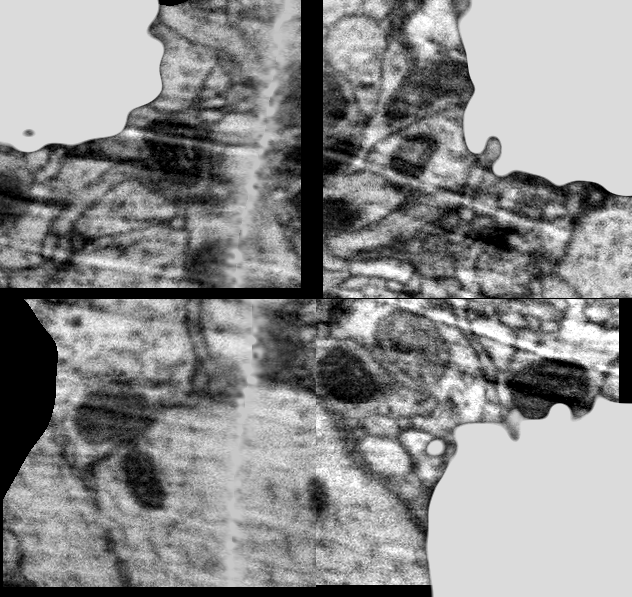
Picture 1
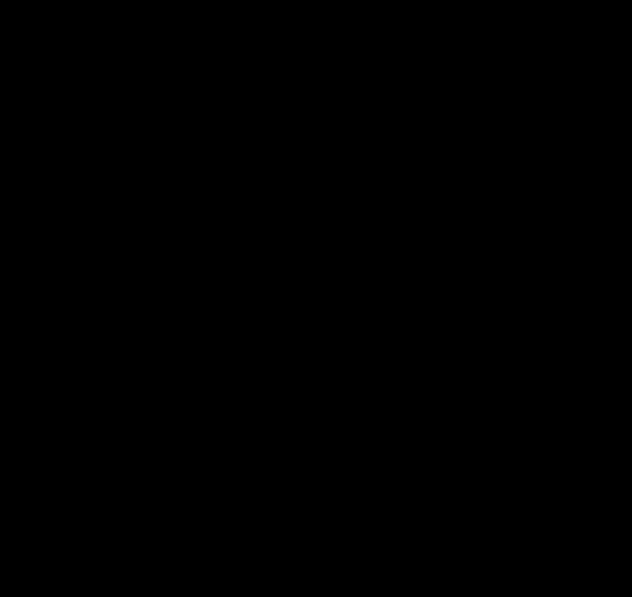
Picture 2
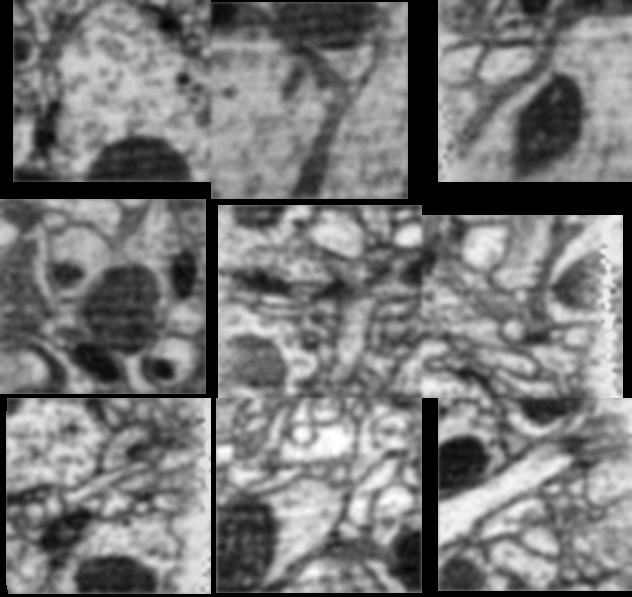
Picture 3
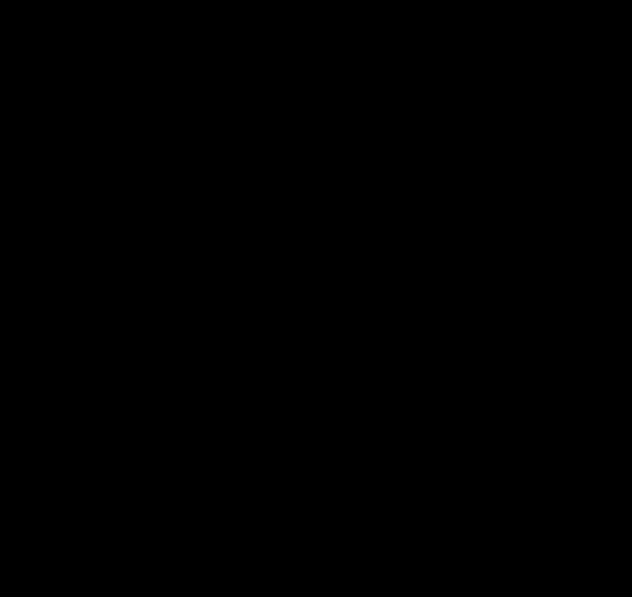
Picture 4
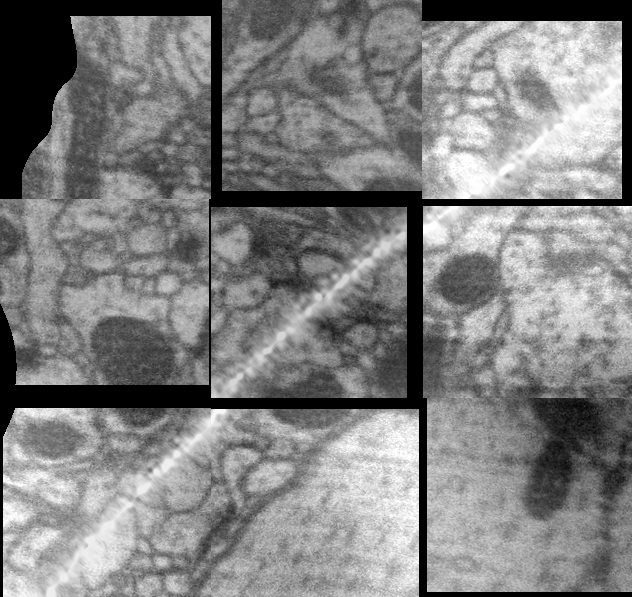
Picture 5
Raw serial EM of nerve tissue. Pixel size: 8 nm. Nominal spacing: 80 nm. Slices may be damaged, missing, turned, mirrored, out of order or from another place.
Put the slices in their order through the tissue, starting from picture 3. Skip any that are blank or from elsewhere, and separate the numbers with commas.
3, 1, 5

